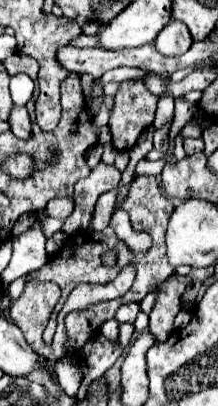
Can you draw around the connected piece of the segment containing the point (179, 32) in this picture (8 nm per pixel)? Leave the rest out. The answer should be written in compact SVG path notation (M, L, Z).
M170 21L156 37L154 41L156 49L162 53L162 55L182 55L182 51L188 51L190 45L192 45L192 37L190 37L190 31L184 23L178 23L178 21Z

